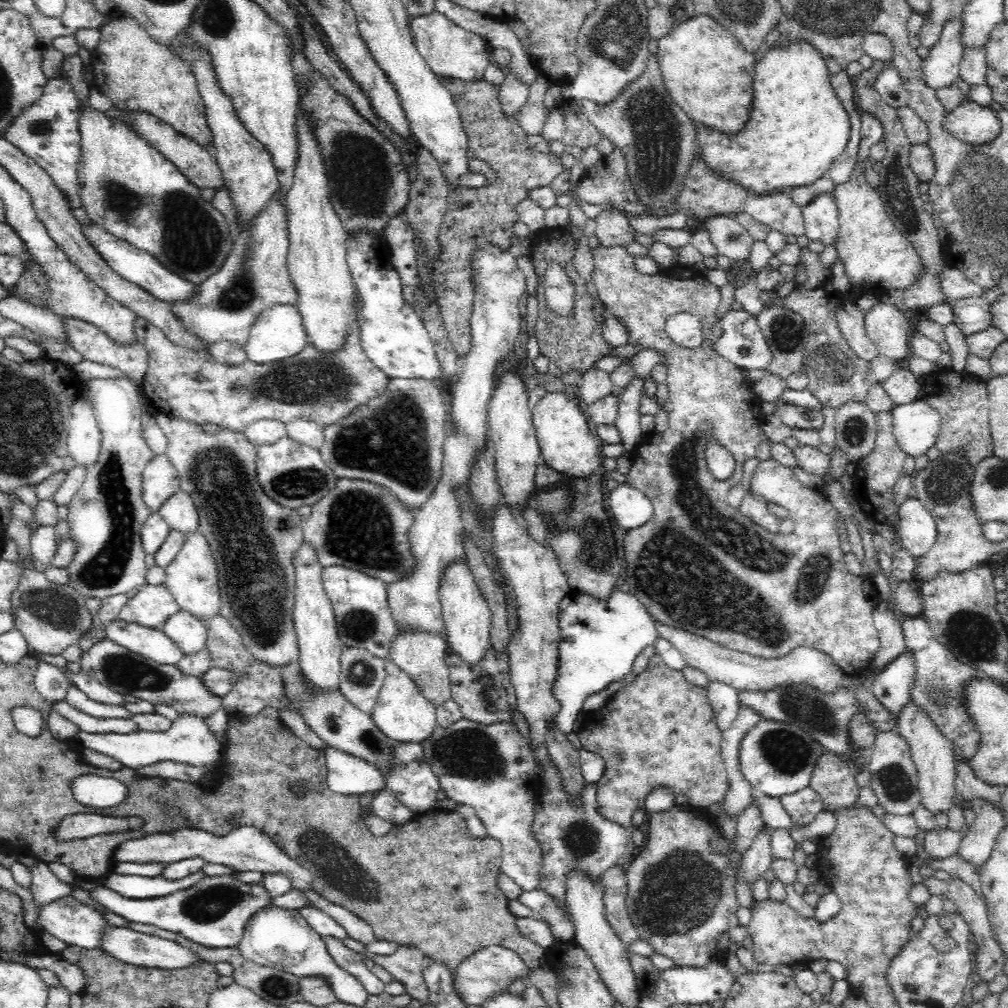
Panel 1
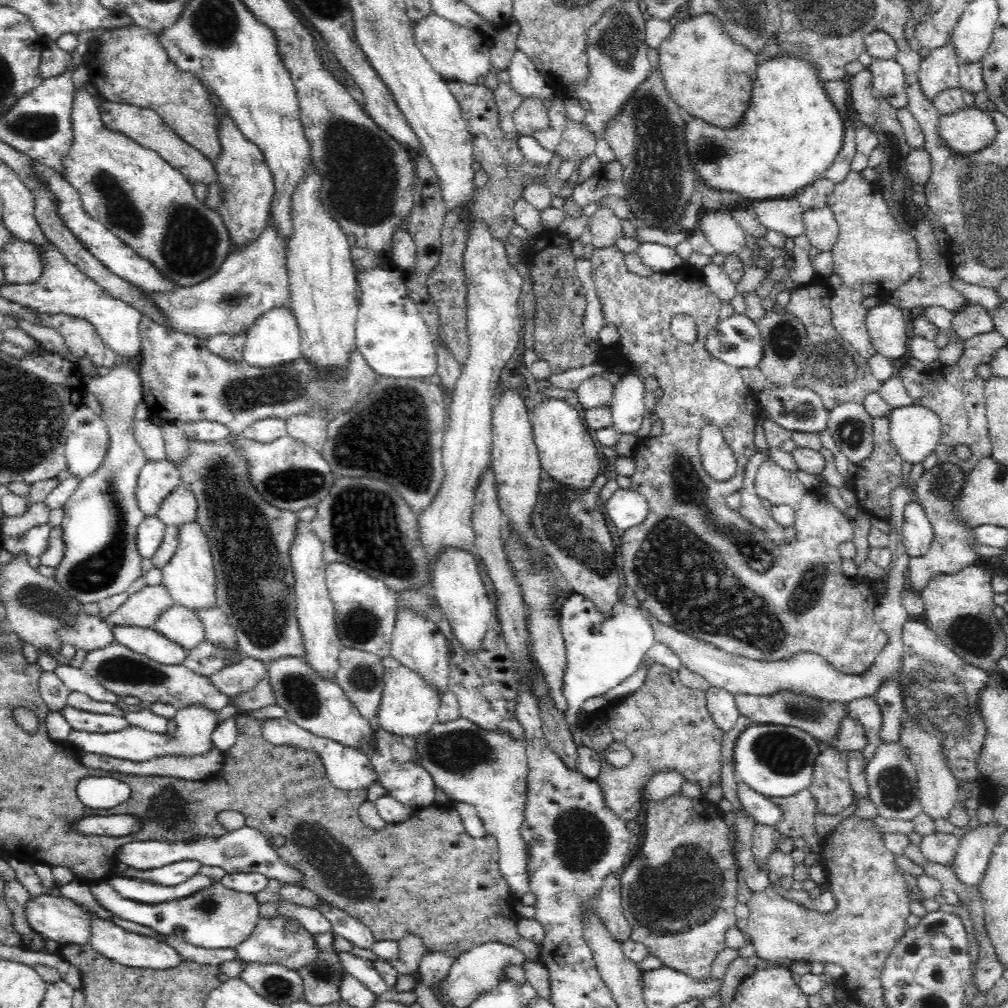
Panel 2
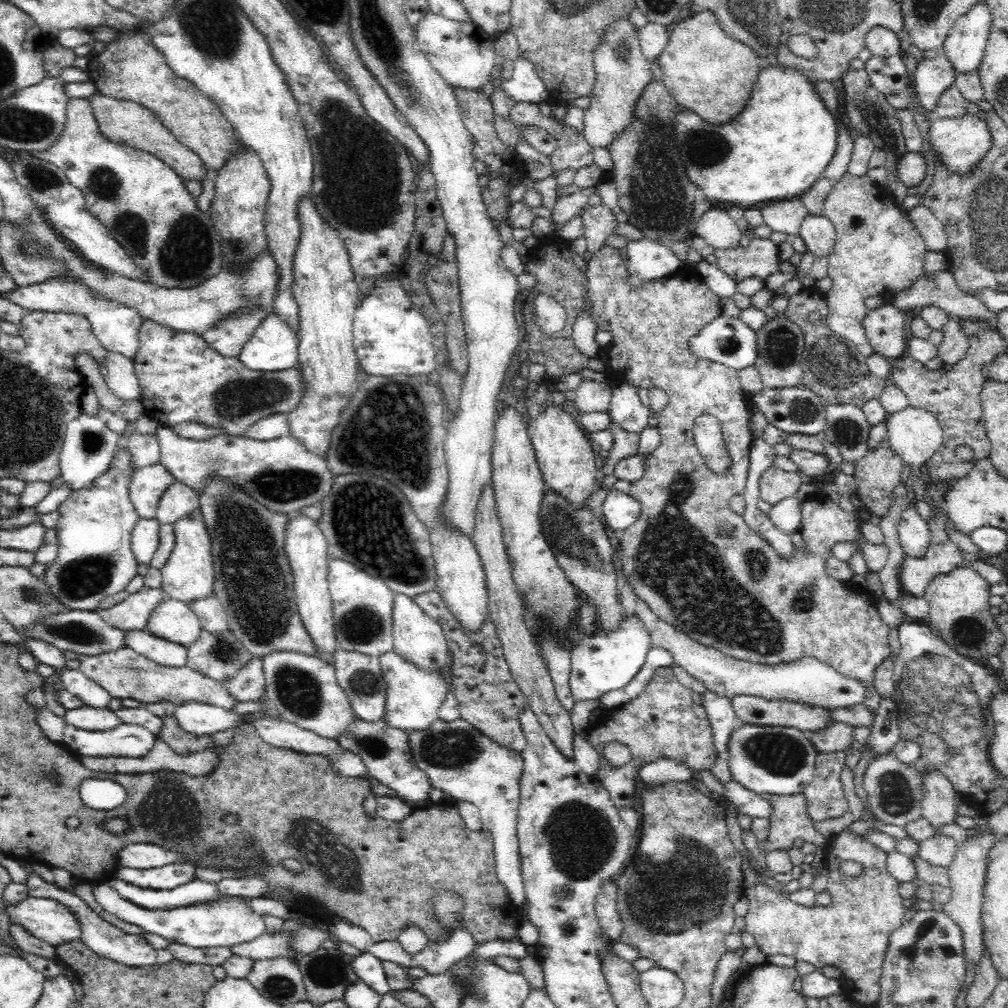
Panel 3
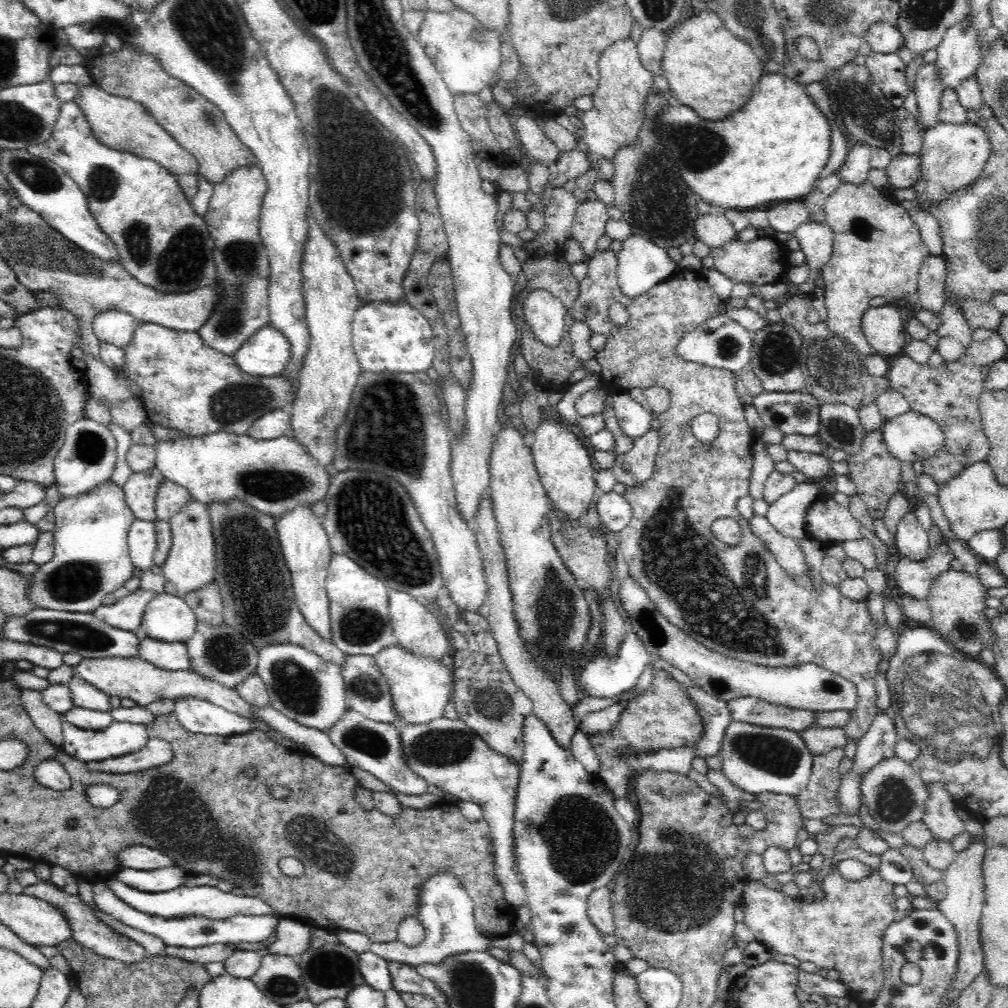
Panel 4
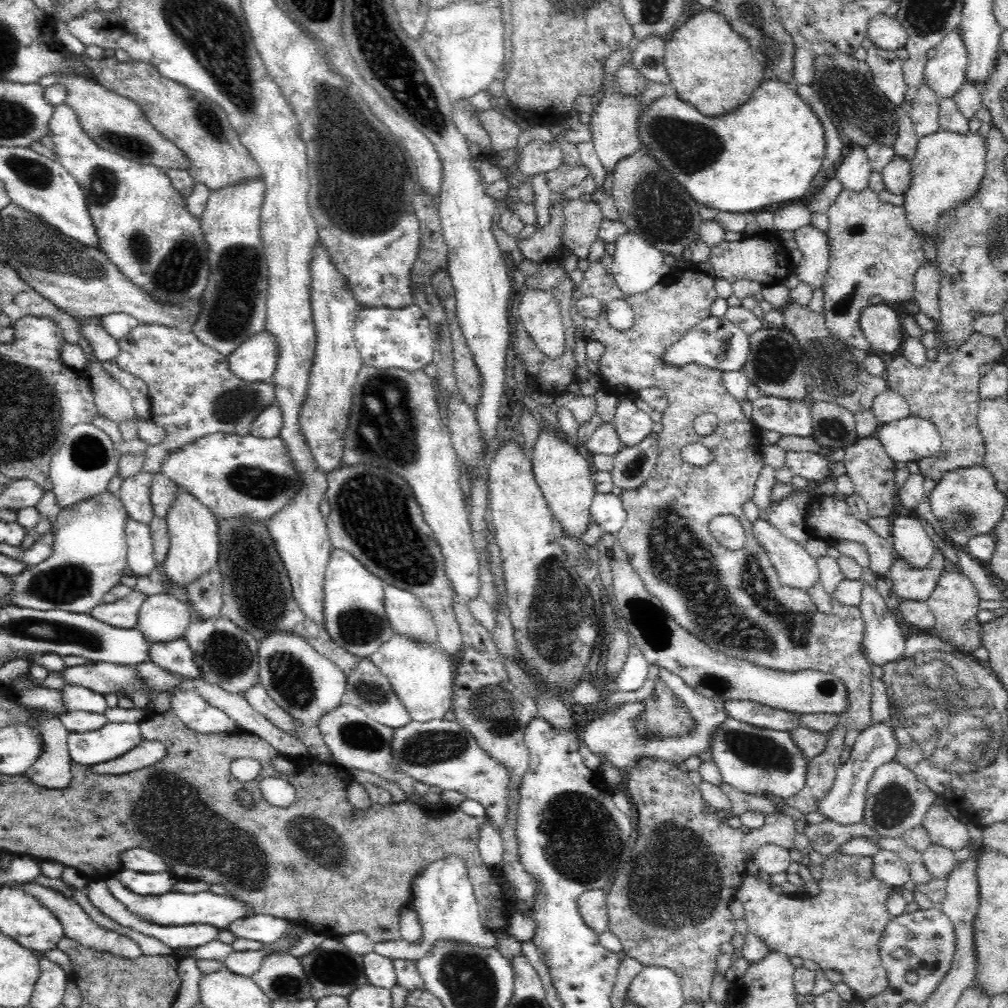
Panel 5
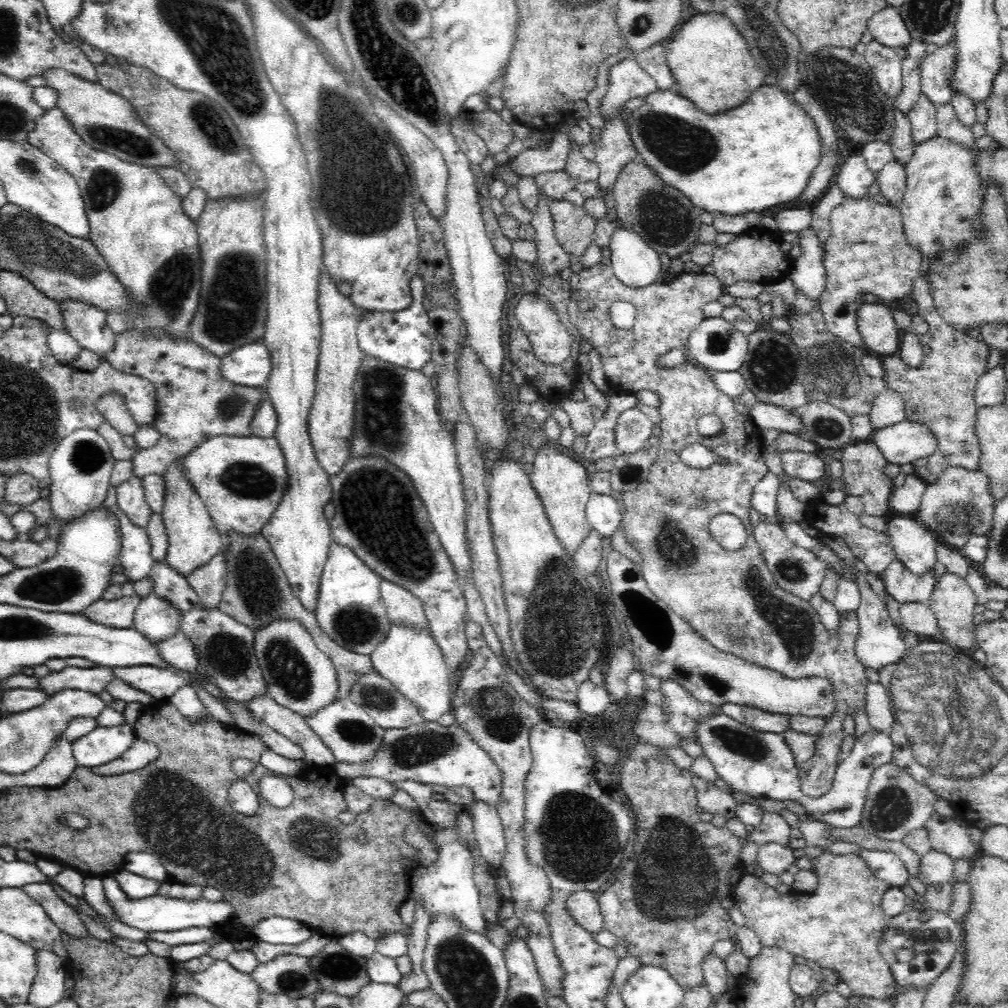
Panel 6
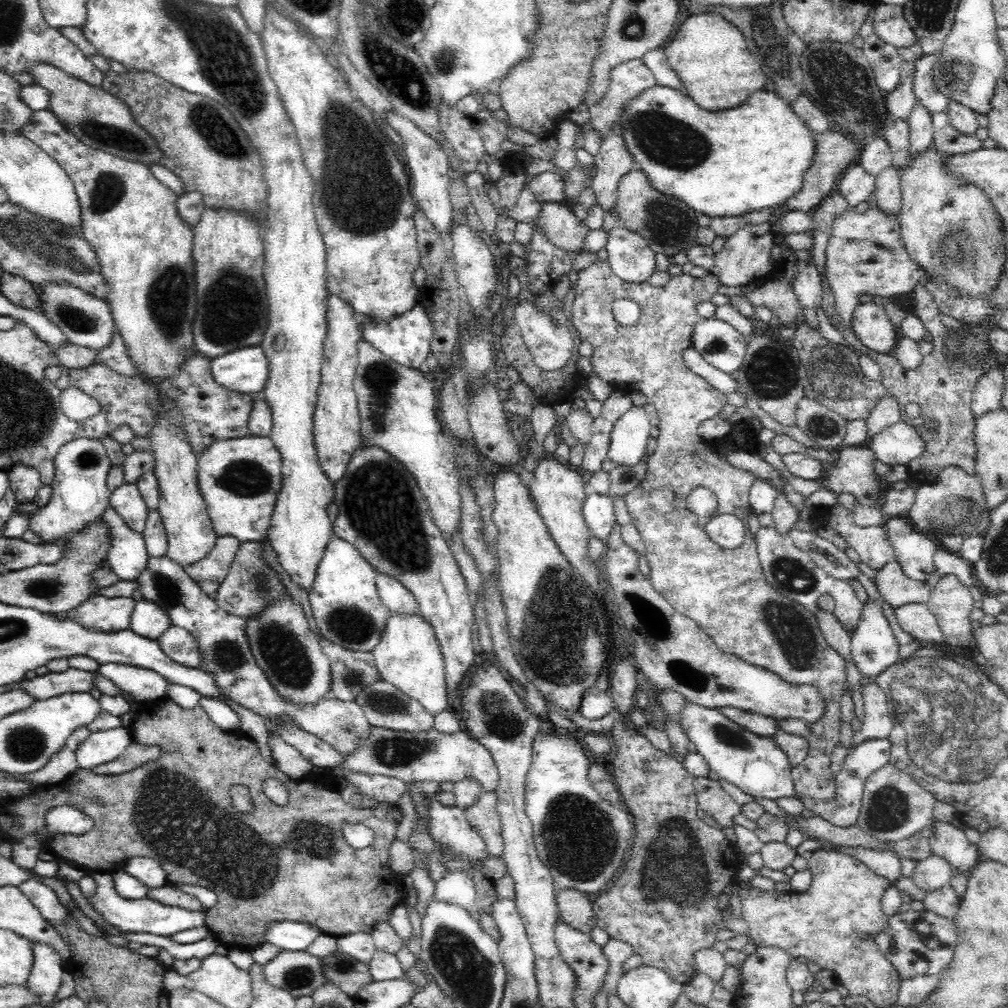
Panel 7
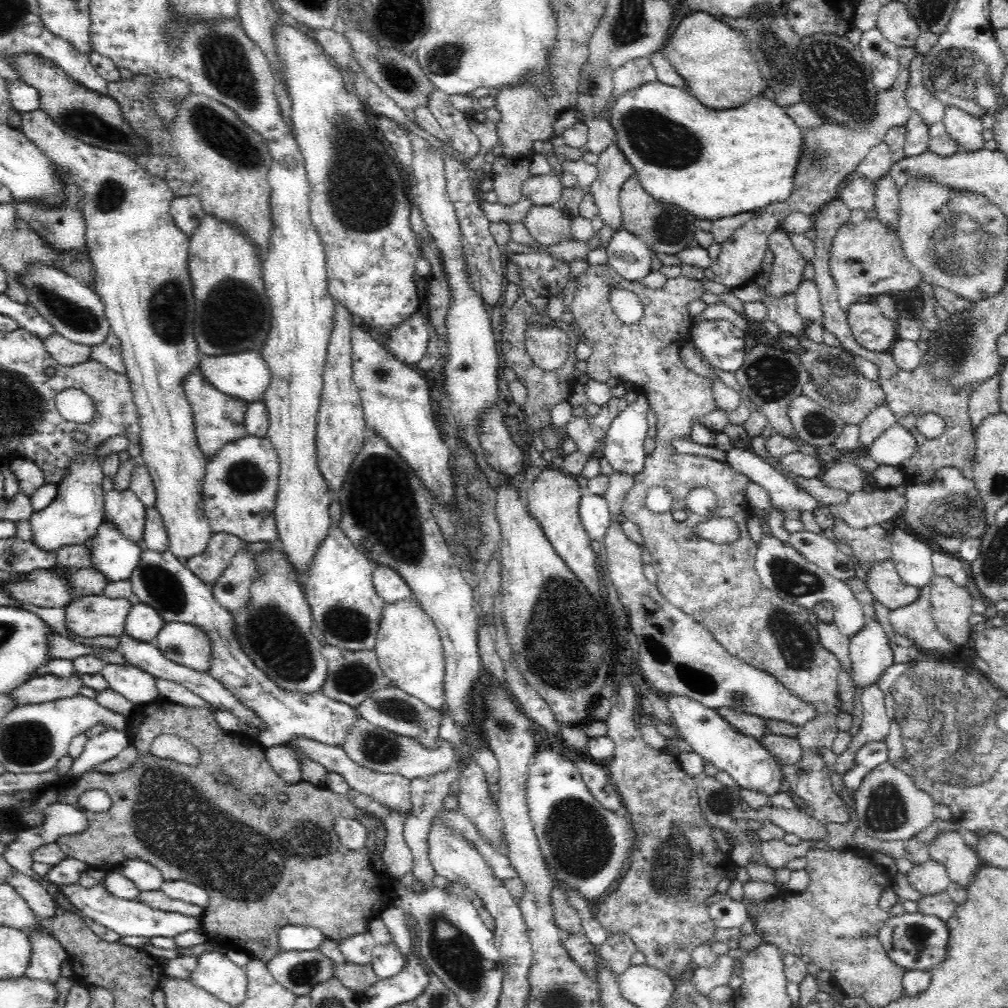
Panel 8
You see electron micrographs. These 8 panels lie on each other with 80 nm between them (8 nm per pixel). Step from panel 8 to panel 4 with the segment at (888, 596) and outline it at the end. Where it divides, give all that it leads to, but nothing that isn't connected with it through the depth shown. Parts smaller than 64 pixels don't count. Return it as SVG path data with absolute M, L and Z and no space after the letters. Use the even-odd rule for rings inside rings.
M932 522L929 531L929 554L920 562L906 556L899 557L893 582L898 595L924 598L932 582L943 572L957 566L956 555L938 525Z

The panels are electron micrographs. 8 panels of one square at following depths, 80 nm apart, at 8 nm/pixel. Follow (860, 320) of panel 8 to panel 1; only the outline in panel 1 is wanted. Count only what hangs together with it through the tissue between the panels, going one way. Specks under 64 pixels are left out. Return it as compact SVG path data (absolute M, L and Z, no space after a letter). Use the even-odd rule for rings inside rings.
M879 303L864 314L866 335L878 348L879 355L893 361L906 358L910 324L904 312L892 304Z

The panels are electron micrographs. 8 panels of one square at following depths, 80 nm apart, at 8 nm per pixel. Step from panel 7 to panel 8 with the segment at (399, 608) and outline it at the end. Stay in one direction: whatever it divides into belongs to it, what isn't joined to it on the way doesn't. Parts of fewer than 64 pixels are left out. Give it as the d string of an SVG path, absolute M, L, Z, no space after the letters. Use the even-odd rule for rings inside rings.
M376 565L373 572L373 586L384 603L412 601L413 594L401 575L386 565Z

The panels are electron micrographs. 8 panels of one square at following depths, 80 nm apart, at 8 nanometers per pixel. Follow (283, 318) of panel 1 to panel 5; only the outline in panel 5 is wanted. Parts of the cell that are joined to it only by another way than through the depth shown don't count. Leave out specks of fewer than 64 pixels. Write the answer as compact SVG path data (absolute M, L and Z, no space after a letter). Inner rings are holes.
M265 329L227 357L231 373L243 381L271 381L278 360L276 341Z

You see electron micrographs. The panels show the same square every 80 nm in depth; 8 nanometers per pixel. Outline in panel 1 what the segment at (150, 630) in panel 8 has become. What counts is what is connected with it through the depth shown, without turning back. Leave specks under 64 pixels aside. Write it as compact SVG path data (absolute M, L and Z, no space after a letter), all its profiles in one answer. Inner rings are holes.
M186 611L170 615L158 628L178 645L185 655L193 655L207 646L207 630L202 620Z

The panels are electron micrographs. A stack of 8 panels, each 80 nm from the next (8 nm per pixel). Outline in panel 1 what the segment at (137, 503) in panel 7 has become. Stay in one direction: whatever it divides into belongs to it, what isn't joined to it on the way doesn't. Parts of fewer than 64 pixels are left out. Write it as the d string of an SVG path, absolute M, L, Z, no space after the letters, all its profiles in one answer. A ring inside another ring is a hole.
M166 453L152 457L143 470L142 478L143 499L154 513L170 495L181 489L178 473Z

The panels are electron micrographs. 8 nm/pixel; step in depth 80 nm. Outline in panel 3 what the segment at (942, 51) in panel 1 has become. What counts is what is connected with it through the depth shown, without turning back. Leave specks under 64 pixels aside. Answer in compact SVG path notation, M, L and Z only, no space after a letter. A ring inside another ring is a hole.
M942 48L937 50L934 58L922 59L918 63L914 81L915 93L928 114L934 116L936 100L942 96L944 90L955 84L957 76Z

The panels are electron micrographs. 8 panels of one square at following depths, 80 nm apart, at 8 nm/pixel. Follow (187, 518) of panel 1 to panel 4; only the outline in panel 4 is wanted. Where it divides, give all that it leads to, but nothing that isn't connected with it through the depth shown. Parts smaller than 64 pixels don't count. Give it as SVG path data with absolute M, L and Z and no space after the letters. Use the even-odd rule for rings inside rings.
M166 479L159 486L155 496L156 519L169 522L174 514L191 500L191 494L187 492L186 488Z

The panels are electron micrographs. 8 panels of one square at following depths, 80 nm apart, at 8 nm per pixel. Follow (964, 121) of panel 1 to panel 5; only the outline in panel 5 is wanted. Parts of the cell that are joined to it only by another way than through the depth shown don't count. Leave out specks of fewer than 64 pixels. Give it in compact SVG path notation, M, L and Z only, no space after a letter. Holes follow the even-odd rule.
M939 128L918 141L917 151L911 159L911 183L904 193L904 210L911 228L924 239L931 236L936 241L937 225L946 212L968 202L977 193L978 184L985 173L987 152L986 137L978 131L952 132Z

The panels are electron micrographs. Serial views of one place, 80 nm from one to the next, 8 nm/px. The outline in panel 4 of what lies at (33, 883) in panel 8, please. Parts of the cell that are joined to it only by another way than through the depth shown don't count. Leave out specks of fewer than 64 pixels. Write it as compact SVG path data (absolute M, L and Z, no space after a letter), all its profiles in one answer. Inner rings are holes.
M39 880L38 883L26 886L23 894L34 896L57 908L66 917L67 924L70 925L71 932L73 932L73 939L82 946L94 951L97 955L116 959L116 961L122 961L123 963L135 963L155 957L149 954L145 946L132 940L129 936L116 932L110 925L98 918L95 912L83 903L78 895L67 894L50 881L43 882Z

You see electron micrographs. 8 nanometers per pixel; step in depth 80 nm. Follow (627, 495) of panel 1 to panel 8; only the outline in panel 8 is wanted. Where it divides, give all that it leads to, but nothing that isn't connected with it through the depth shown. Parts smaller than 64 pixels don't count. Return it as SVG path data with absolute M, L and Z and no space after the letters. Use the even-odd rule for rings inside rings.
M588 492L582 494L579 500L579 517L591 540L605 540L612 518L605 497Z

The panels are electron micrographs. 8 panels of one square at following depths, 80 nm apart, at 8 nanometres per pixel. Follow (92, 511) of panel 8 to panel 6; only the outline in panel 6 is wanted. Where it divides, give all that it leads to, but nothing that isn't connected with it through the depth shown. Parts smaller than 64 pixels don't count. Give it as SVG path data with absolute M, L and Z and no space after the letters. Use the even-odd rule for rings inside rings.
M82 426L64 437L49 458L49 499L56 520L78 518L104 504L116 461L107 440L95 430Z

